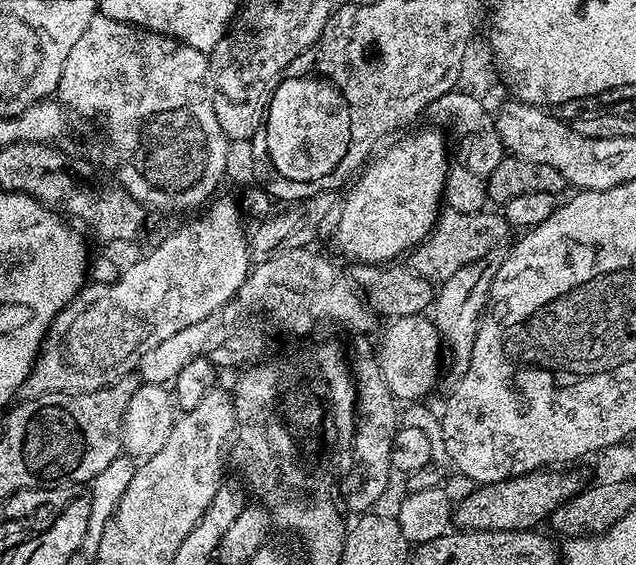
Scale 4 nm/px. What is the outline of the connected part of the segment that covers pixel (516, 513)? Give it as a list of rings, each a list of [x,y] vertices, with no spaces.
[[[546,468],[546,469],[540,469],[535,470],[533,472],[526,473],[523,476],[515,476],[511,477],[508,480],[501,480],[497,483],[493,484],[487,484],[487,485],[481,485],[476,486],[473,490],[470,490],[467,494],[467,496],[459,501],[452,510],[452,524],[461,531],[464,532],[471,532],[473,530],[523,530],[523,529],[530,529],[536,528],[538,525],[537,523],[543,522],[545,520],[548,520],[551,516],[551,513],[556,510],[557,507],[565,504],[568,499],[573,498],[585,487],[585,481],[583,481],[582,477],[577,473],[571,473],[569,472],[569,469],[552,469],[552,468]]]

